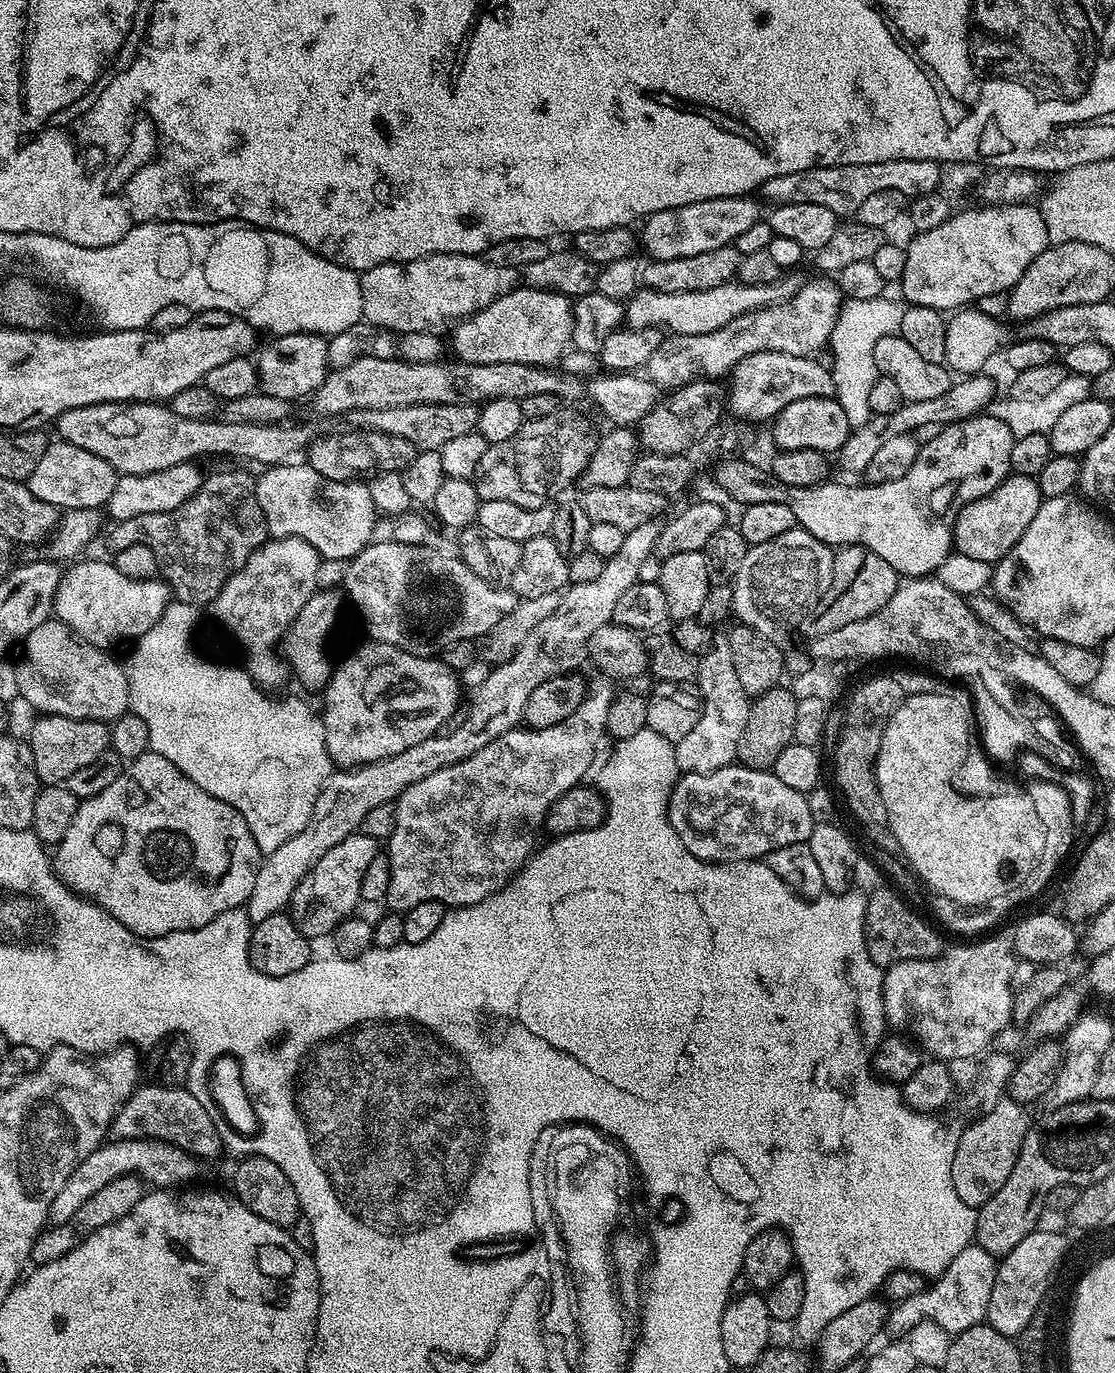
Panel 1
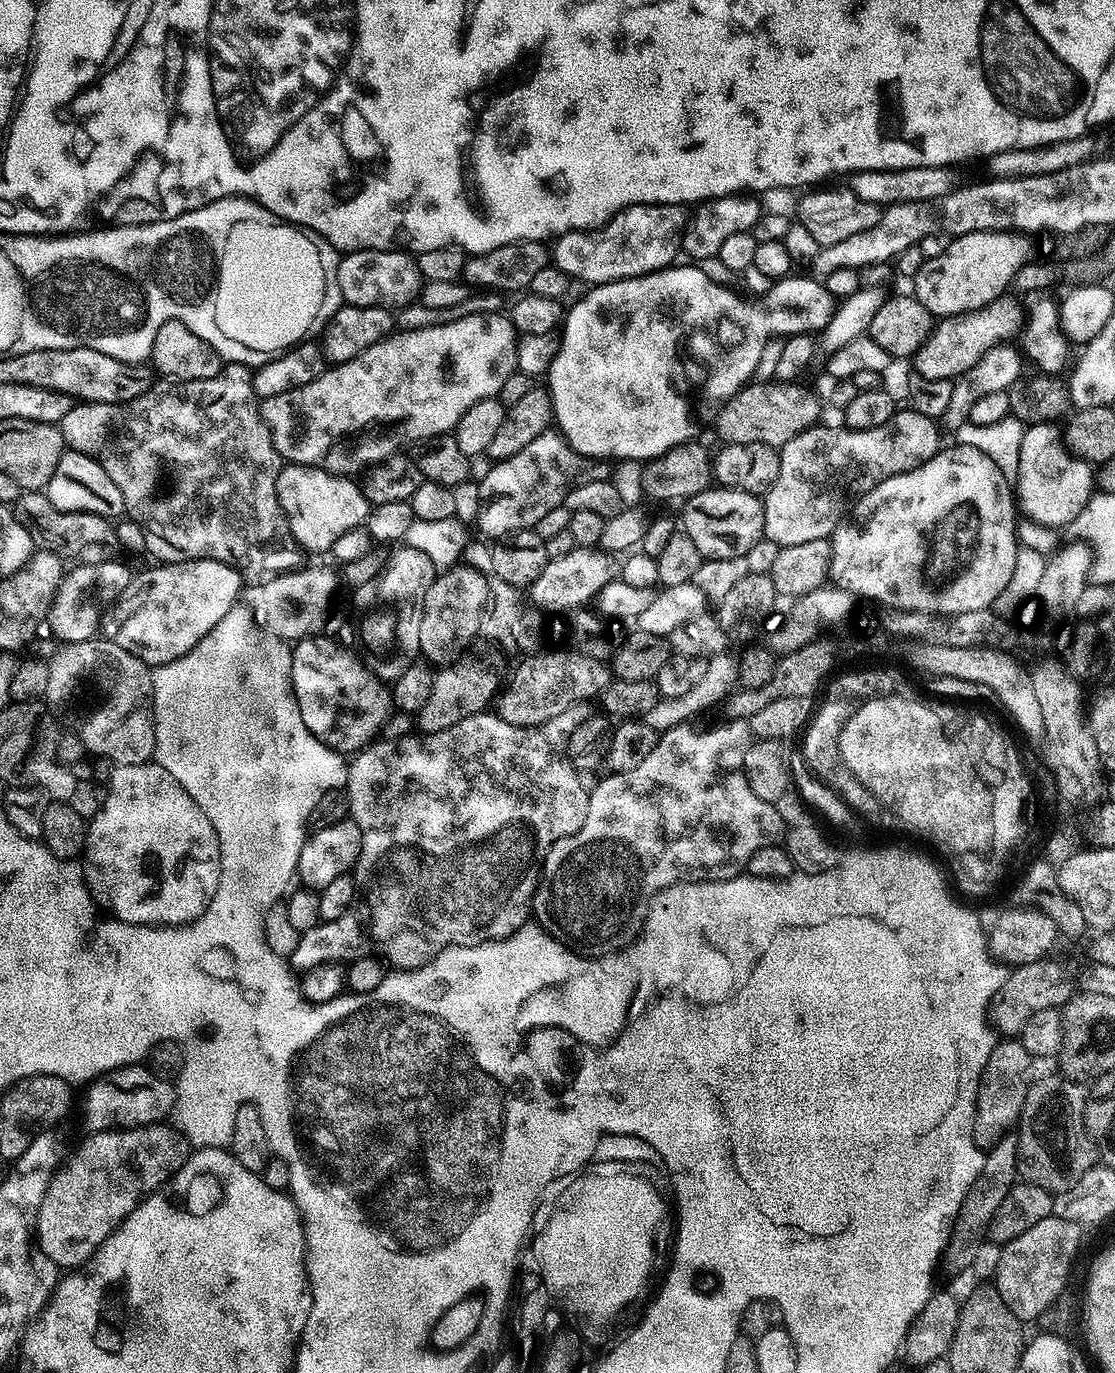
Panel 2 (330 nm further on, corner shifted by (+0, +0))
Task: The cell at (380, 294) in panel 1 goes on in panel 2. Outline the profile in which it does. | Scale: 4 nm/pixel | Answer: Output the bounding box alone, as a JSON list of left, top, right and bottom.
[336,250,422,310]

